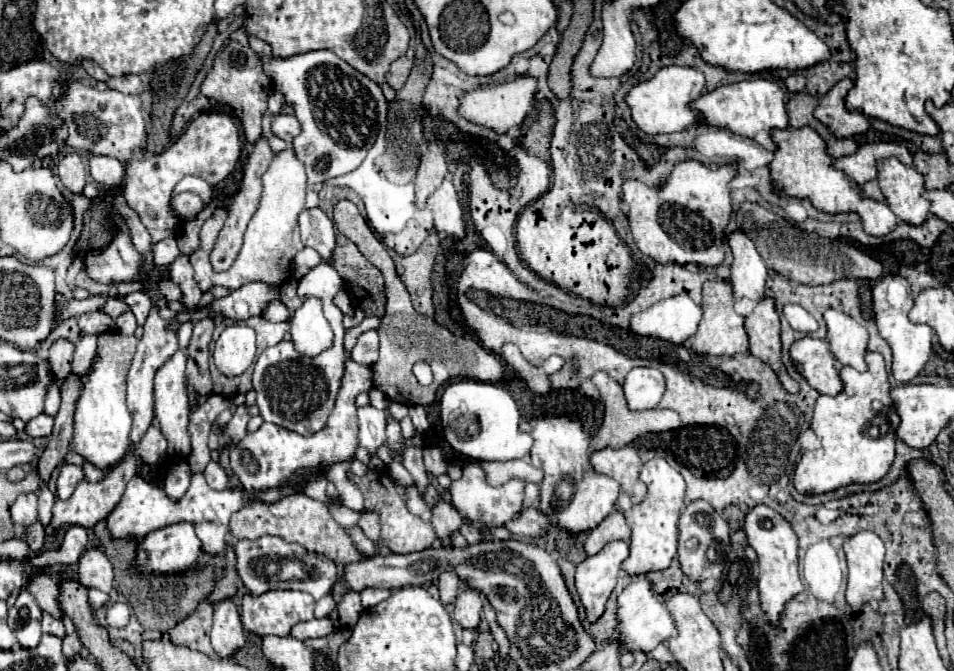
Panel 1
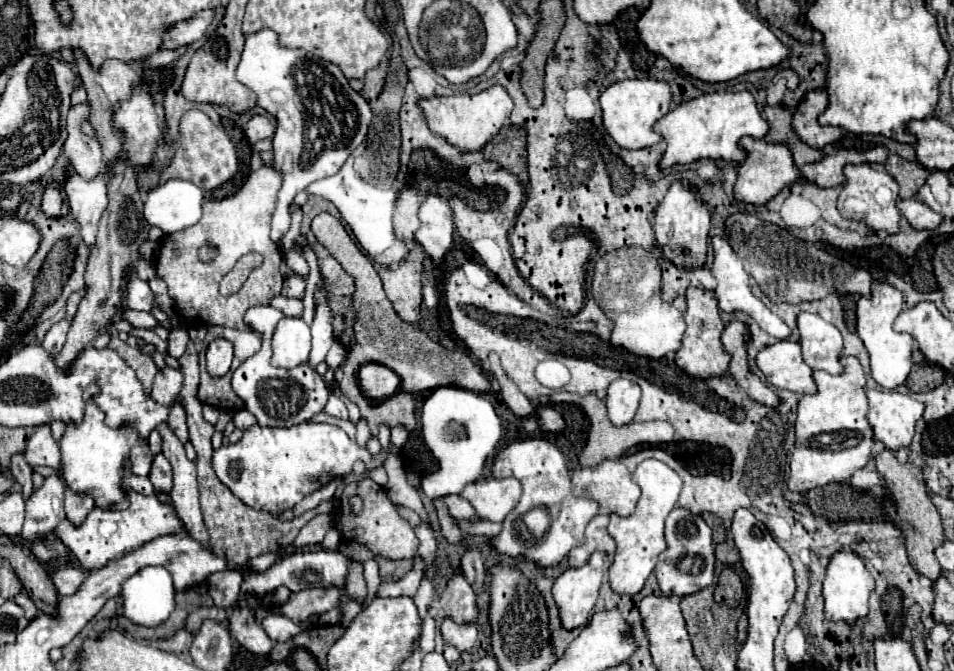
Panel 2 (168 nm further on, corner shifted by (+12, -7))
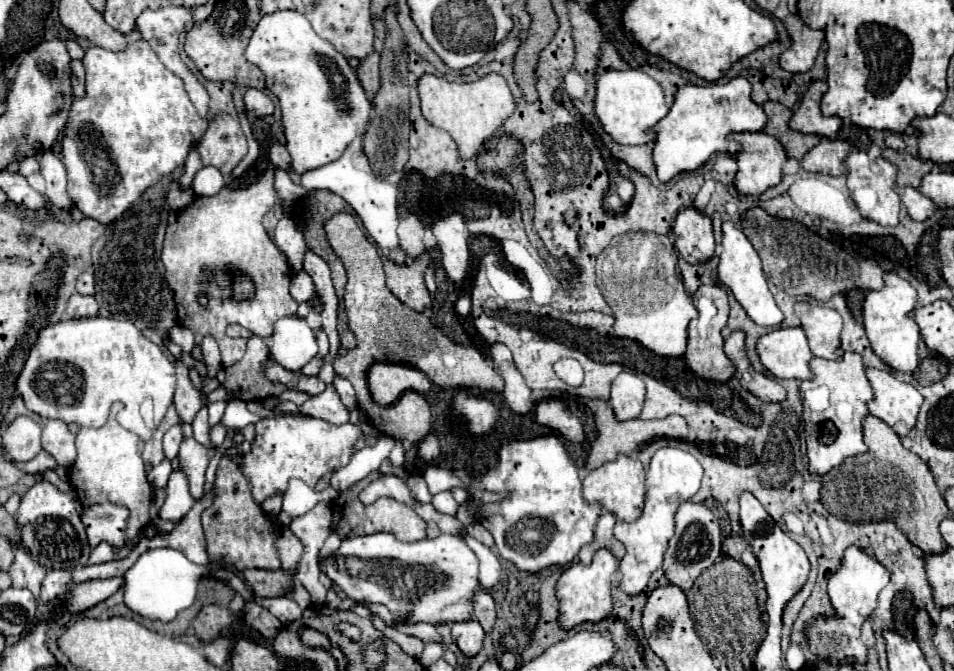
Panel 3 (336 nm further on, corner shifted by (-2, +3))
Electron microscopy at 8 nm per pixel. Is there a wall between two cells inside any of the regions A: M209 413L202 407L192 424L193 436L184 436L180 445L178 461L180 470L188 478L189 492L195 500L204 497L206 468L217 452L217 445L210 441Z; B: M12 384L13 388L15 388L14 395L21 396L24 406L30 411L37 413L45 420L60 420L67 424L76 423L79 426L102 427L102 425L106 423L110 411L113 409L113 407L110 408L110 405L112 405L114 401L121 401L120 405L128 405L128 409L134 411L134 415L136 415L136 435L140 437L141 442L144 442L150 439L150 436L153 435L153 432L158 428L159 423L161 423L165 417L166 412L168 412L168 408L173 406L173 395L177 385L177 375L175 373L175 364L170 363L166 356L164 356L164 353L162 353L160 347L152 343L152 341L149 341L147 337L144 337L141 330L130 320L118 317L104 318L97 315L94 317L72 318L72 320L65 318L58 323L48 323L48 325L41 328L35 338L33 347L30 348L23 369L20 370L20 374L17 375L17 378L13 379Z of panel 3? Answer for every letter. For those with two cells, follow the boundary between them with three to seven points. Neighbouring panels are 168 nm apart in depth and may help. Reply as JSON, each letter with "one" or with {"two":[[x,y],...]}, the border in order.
{"A":{"two":[[192,438],[195,438],[205,446],[215,449]]},"B":"one"}

